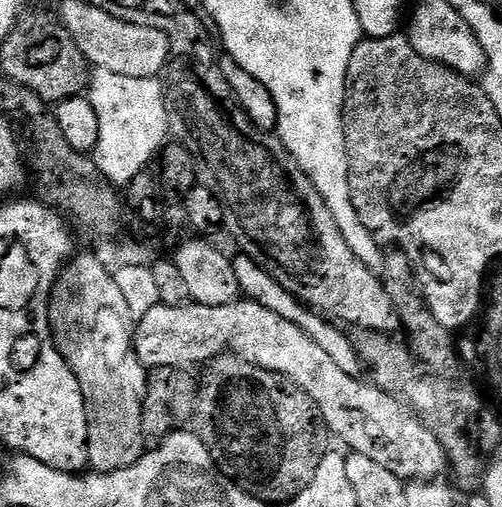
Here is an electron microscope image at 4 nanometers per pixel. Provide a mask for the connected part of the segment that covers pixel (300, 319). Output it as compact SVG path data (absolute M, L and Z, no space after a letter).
M243 258L240 262L236 261L234 267L240 295L246 301L261 304L261 308L269 308L269 312L277 312L277 316L281 316L283 320L289 320L289 324L297 324L297 328L301 328L301 332L305 332L305 336L309 336L309 340L313 340L313 344L318 344L333 359L333 364L337 364L337 368L341 368L341 372L358 379L364 377L363 361L359 359L352 335L346 329L340 328L334 321L328 320L322 313L316 312L310 305L304 303L302 297L295 295L294 298L269 271L262 270L257 263Z

